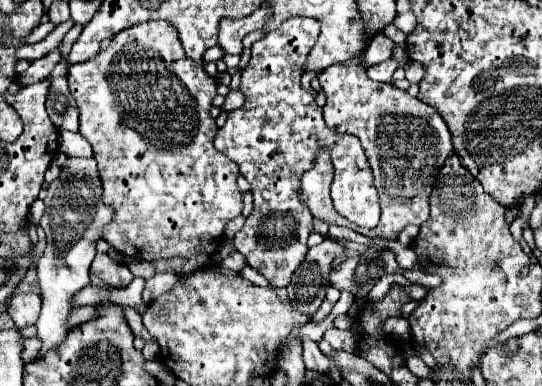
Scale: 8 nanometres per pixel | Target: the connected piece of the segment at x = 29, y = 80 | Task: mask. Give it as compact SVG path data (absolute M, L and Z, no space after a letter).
M53 50L49 54L45 54L41 60L33 60L31 66L17 78L19 86L27 86L27 84L33 84L33 82L41 82L45 78L51 76L55 64L61 60L61 54L59 50Z

